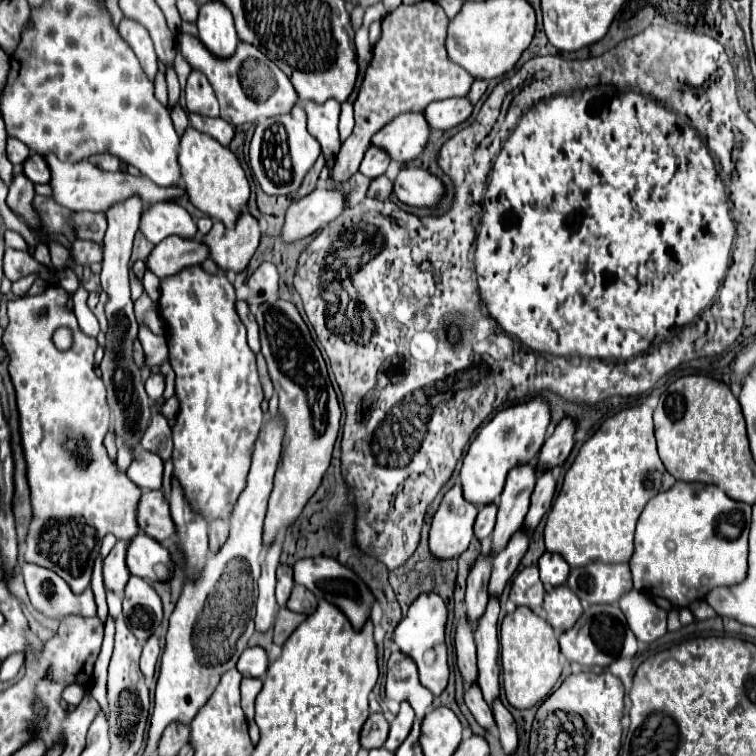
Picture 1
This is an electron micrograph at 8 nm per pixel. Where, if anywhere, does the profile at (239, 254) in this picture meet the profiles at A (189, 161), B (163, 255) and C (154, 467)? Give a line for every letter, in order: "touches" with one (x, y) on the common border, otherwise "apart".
A: touches (234, 225)
B: touches (204, 245)
C: apart

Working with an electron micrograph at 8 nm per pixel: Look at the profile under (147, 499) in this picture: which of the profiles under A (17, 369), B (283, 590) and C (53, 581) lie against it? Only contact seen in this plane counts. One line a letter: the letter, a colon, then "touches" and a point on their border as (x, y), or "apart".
A: touches (135, 512)
B: apart
C: apart

